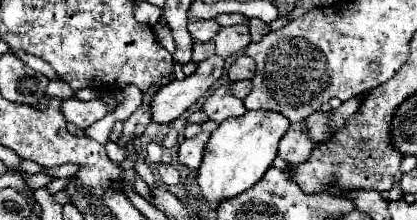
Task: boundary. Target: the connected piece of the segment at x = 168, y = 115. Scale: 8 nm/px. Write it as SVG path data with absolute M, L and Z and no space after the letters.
M216 55L198 63L196 73L186 77L184 81L172 81L160 87L150 101L150 119L158 125L168 125L178 119L186 109L190 109L206 91L222 77L224 59L216 59Z

